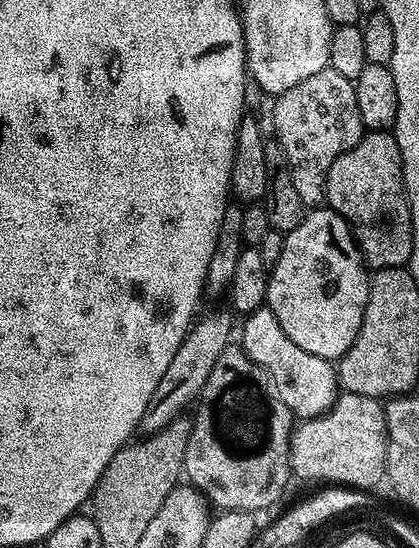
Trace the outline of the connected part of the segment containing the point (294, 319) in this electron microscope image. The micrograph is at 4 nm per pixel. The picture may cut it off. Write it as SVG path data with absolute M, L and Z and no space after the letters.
M330 207L312 208L304 216L301 224L293 232L284 236L281 255L277 259L277 263L270 266L267 278L266 308L271 309L273 315L277 315L277 323L281 323L281 331L285 331L285 335L289 335L289 339L293 339L293 343L297 343L297 347L301 347L301 351L309 351L309 355L321 355L327 361L335 363L338 362L340 357L345 355L345 351L349 351L353 339L357 339L357 331L361 331L361 319L365 315L365 303L368 299L369 269L359 253L359 247L355 243L355 235L351 226L347 224L347 220L340 213L334 213Z

